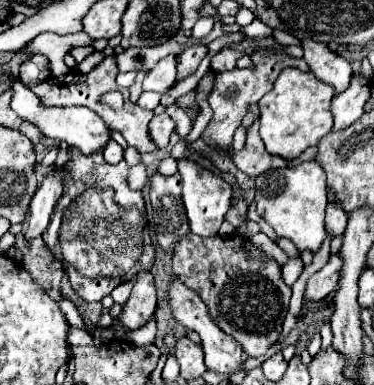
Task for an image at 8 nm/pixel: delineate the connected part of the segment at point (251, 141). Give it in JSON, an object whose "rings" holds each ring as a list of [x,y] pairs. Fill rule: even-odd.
{"rings":[[[258,116],[248,130],[248,140],[246,140],[244,150],[232,152],[232,156],[230,156],[230,160],[236,164],[236,168],[248,176],[258,176],[270,168],[284,168],[286,166],[284,158],[278,158],[278,156],[272,156],[266,152],[264,142],[260,140],[259,126]]]}

